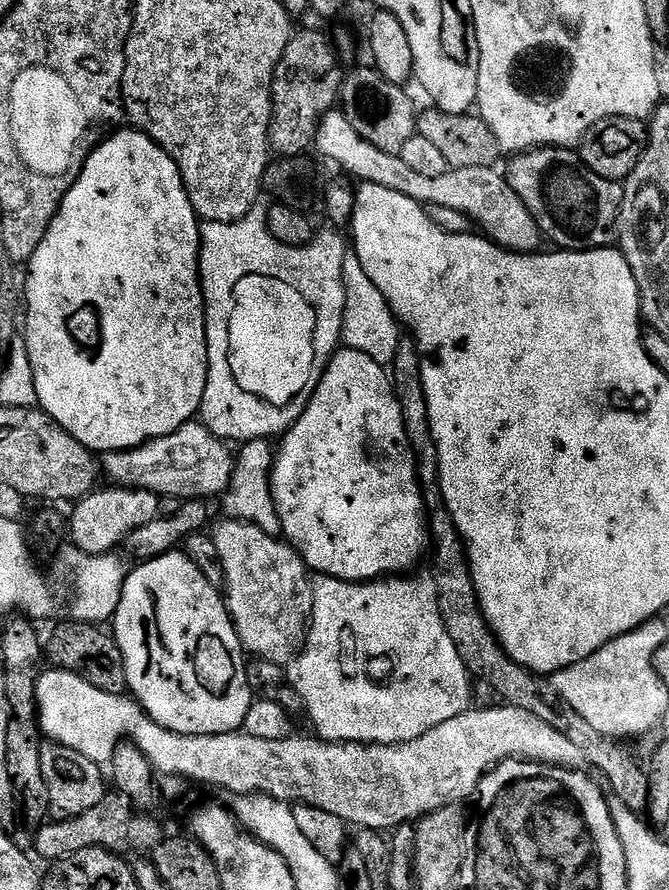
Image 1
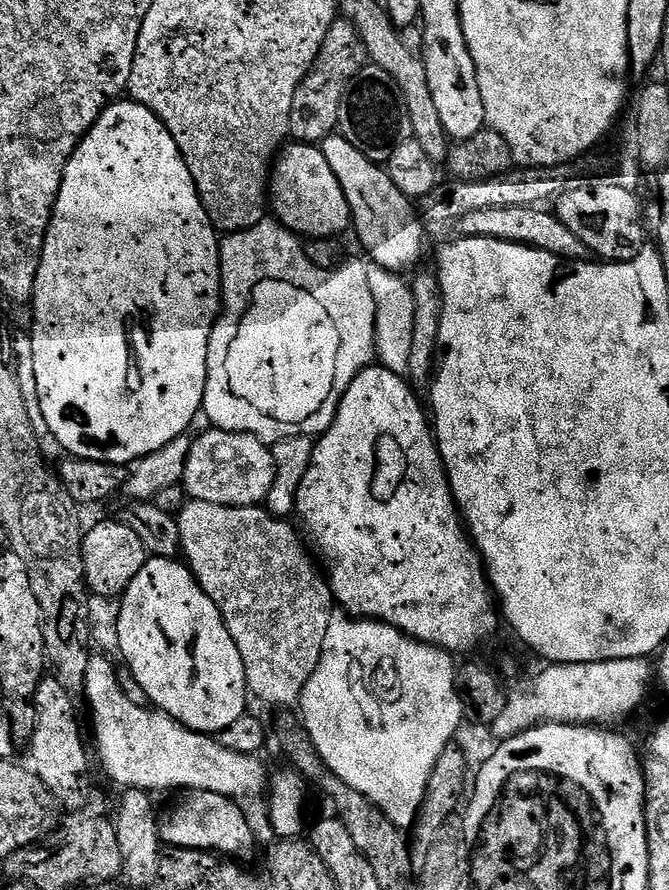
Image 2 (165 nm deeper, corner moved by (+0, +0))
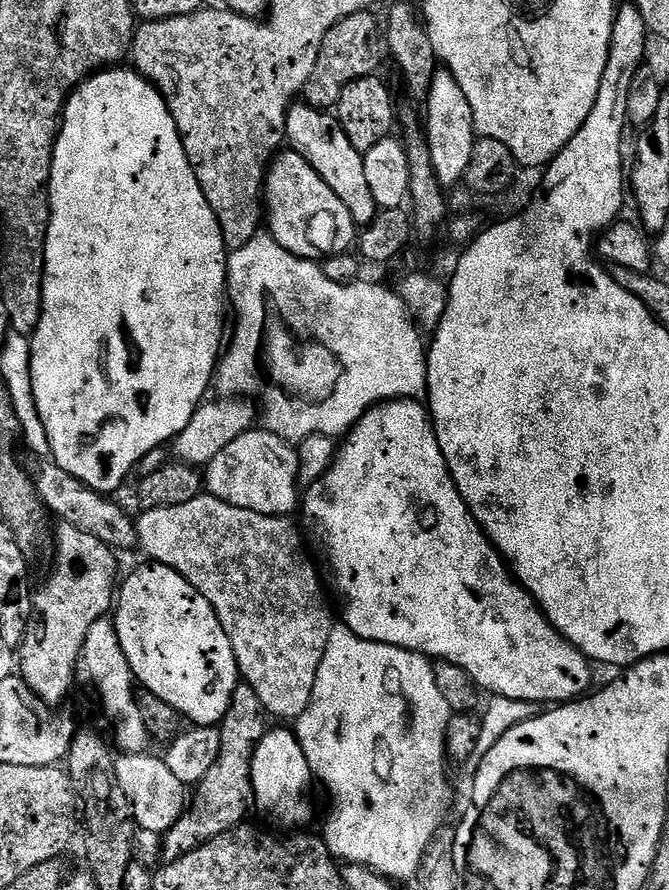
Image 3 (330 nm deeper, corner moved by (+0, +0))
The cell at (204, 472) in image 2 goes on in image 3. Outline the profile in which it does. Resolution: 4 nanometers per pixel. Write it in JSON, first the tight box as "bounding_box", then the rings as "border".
{"bounding_box":[203,430,302,517],"border":[[[253,430],[242,434],[242,438],[234,438],[226,450],[218,453],[218,458],[214,458],[206,465],[203,473],[207,495],[218,498],[230,506],[238,506],[242,510],[254,510],[258,514],[267,516],[291,517],[292,511],[297,511],[302,500],[302,489],[298,478],[298,466],[300,465],[299,451],[289,441],[278,438],[278,434],[265,432],[263,430]]]}

